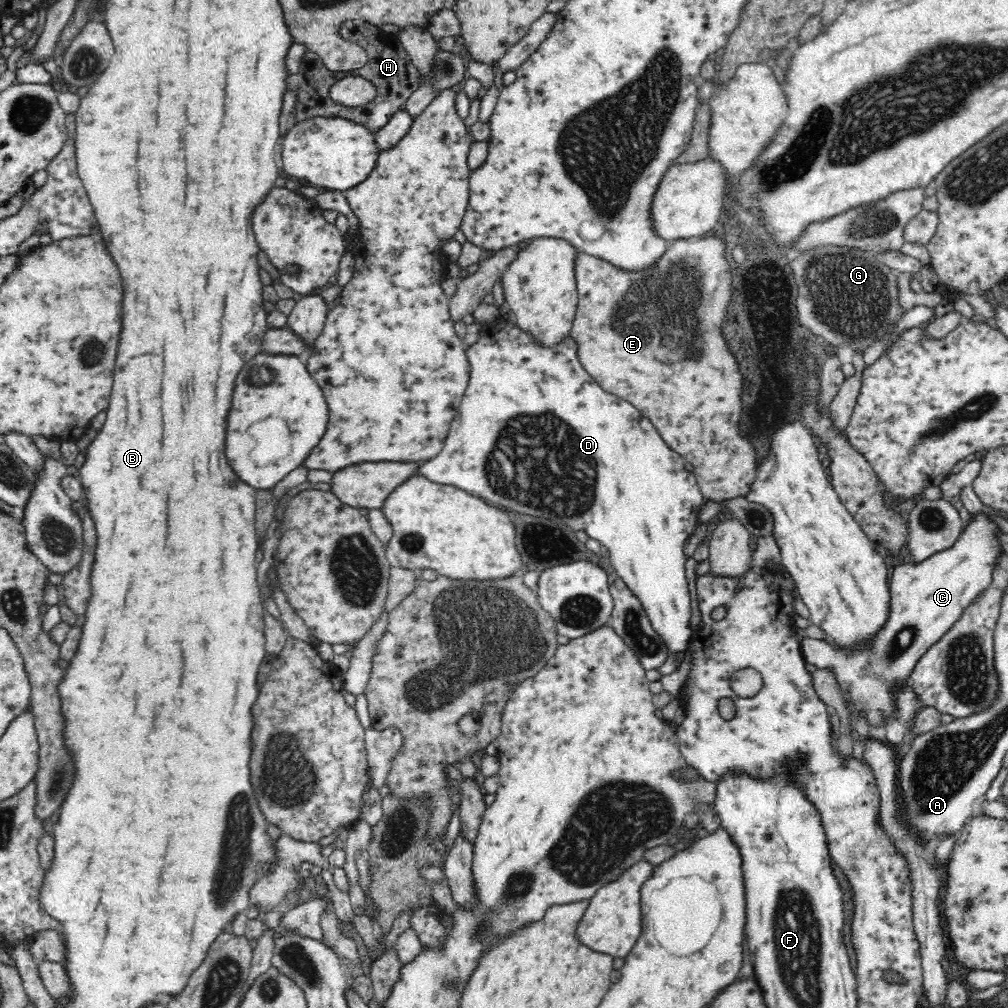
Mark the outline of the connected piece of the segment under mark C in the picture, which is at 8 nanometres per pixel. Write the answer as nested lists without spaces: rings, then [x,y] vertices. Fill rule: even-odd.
[[[976,514],[972,521],[963,530],[954,546],[933,554],[924,559],[920,564],[902,564],[896,566],[888,590],[890,593],[890,612],[882,628],[872,636],[860,642],[860,646],[839,646],[830,644],[826,639],[804,638],[800,649],[806,663],[813,664],[817,669],[829,670],[835,676],[841,691],[842,699],[849,711],[850,718],[856,716],[862,723],[870,727],[886,727],[887,720],[896,716],[897,704],[895,704],[896,693],[906,684],[922,655],[938,642],[951,626],[962,616],[962,612],[972,600],[984,592],[992,582],[994,568],[998,565],[997,558],[1000,552],[1000,542],[996,539],[996,528],[994,521],[987,520],[982,514]]]

